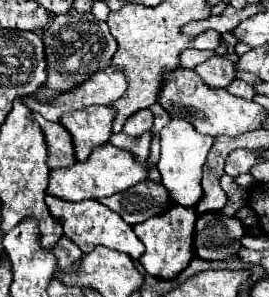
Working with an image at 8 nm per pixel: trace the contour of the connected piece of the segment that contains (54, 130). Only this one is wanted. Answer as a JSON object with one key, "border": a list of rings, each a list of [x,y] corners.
{"border":[[[34,113],[34,119],[40,123],[48,147],[50,147],[50,159],[48,159],[48,167],[50,169],[60,169],[60,167],[72,167],[76,163],[76,153],[74,153],[74,143],[72,143],[72,135],[60,125],[60,123],[52,123],[46,121],[42,115]]]}

